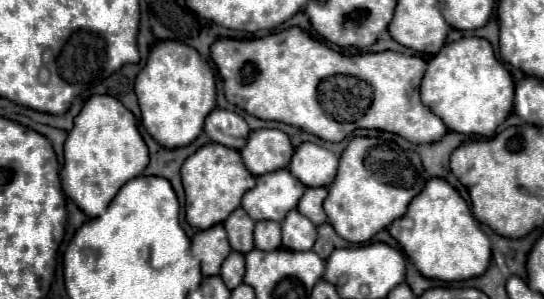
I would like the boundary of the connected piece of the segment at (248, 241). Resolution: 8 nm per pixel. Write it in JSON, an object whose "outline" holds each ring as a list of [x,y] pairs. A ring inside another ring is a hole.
{"outline":[[[237,208],[229,214],[229,218],[223,222],[227,234],[229,234],[229,244],[233,250],[241,250],[243,254],[253,250],[253,228],[255,220],[251,220],[243,208]]]}

